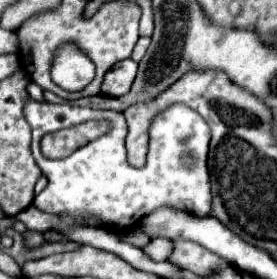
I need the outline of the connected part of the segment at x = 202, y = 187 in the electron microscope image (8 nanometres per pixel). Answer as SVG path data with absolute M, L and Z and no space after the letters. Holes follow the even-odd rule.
M28 101L26 119L32 127L32 157L42 169L42 175L48 179L48 185L36 195L36 207L40 211L60 215L66 213L74 219L86 223L98 223L100 227L132 229L146 215L160 207L172 207L184 213L194 213L198 217L212 215L212 191L208 175L208 143L210 127L208 123L192 109L176 103L158 113L150 123L149 146L144 167L136 169L126 161L126 119L118 111L100 111L92 107L74 107L70 103L38 103ZM88 119L106 119L112 123L112 129L98 137L96 141L86 143L64 159L46 159L40 153L40 139L46 133L74 127Z

